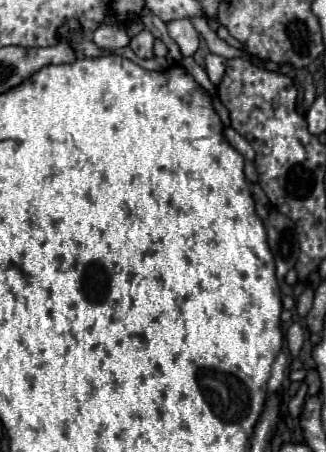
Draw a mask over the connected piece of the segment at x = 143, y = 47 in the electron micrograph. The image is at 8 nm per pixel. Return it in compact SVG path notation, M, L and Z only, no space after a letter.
M144 29L144 31L140 31L138 35L134 35L134 37L130 39L130 45L128 45L128 47L136 53L136 57L140 57L140 59L150 59L150 57L154 57L152 45L154 45L154 35L152 35L148 29Z

